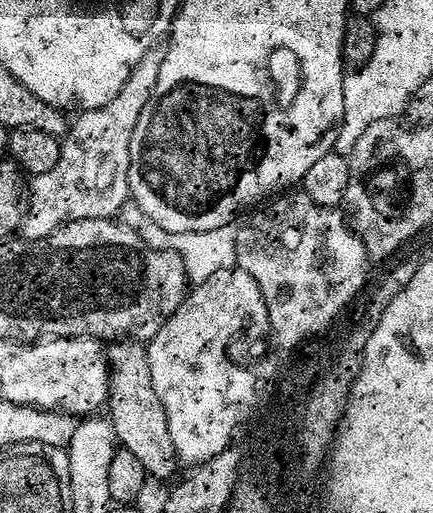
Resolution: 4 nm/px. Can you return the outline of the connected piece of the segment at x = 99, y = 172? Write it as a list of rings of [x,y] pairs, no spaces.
[[[163,47],[148,48],[130,70],[130,78],[126,78],[122,90],[118,90],[110,102],[81,111],[77,115],[80,117],[71,121],[60,146],[60,157],[47,170],[31,177],[28,213],[25,216],[23,213],[18,224],[23,239],[40,240],[67,220],[115,217],[129,203],[130,134],[134,122],[138,122],[138,114],[142,114],[142,106],[146,106],[150,98],[150,90],[154,90],[154,82],[158,82],[163,61]]]

